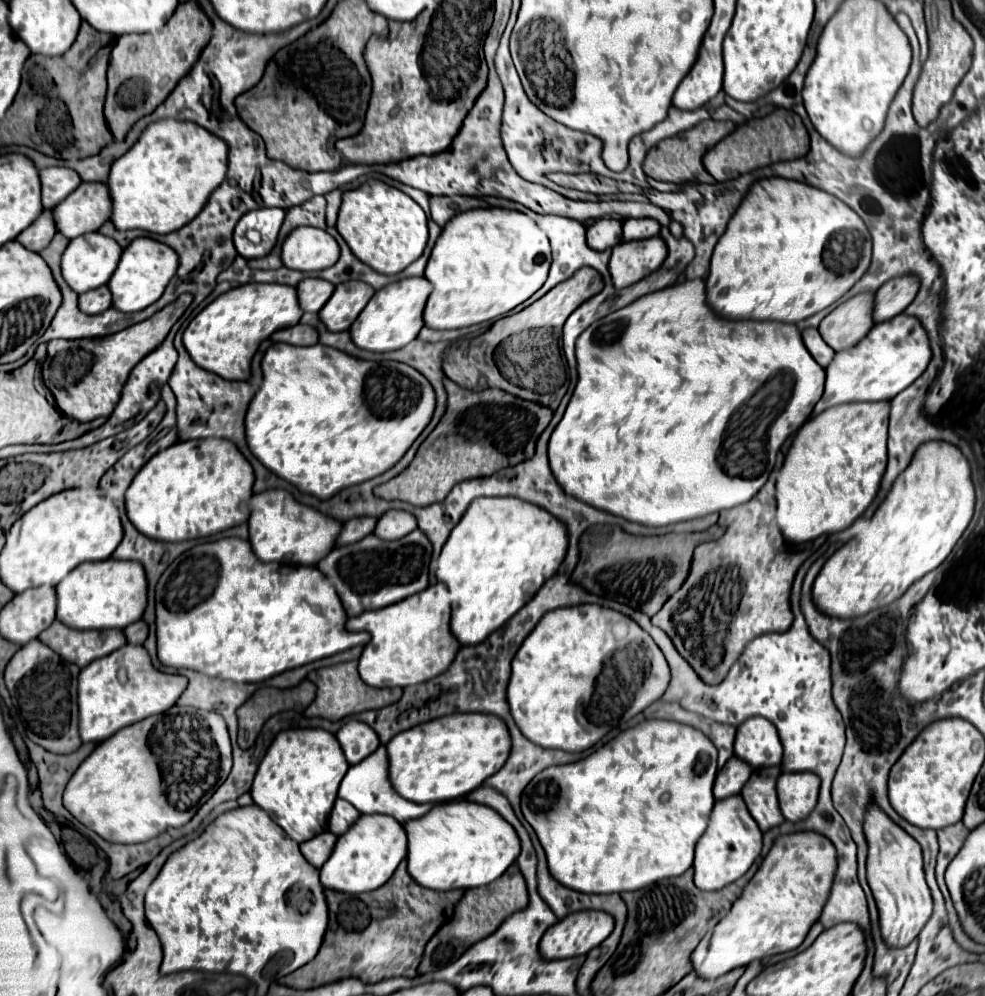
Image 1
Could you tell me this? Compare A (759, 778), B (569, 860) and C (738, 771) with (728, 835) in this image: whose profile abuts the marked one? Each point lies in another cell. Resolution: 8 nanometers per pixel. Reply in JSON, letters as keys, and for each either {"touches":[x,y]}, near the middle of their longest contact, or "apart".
{"A":{"touches":[750,814]},"B":{"touches":[702,834]},"C":{"touches":[728,798]}}

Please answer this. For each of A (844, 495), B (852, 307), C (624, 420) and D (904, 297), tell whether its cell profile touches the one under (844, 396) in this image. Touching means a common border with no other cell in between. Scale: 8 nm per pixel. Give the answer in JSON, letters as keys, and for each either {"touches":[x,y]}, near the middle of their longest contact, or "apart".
{"A":{"touches":[826,410]},"B":{"touches":[857,343]},"C":{"touches":[821,395]},"D":{"touches":[891,319]}}

